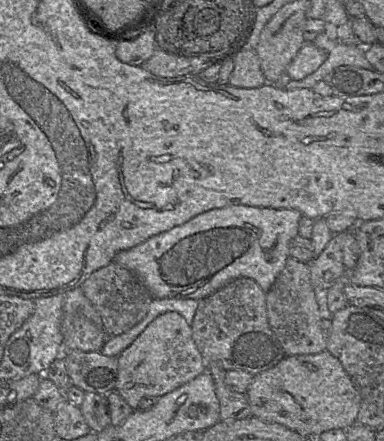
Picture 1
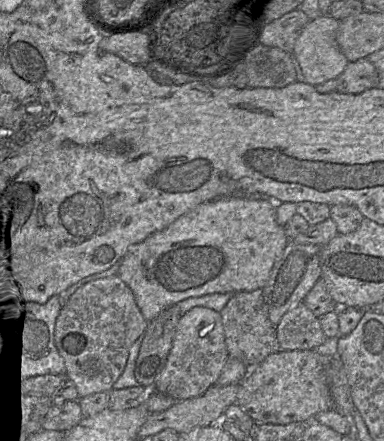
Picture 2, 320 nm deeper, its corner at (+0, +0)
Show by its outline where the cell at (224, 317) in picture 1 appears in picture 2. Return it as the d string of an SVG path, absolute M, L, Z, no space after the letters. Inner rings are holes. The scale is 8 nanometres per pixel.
M262 290L238 292L220 311L229 357L236 358L250 368L260 365L269 355L280 350L276 327L271 323Z

